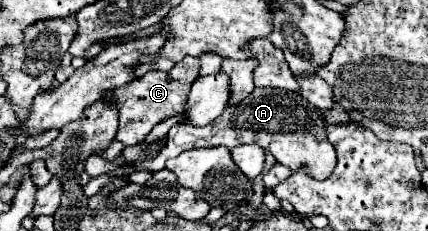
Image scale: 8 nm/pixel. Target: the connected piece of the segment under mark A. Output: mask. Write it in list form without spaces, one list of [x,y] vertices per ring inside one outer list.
[[[253,89],[253,93],[241,105],[237,107],[229,105],[223,111],[223,115],[215,119],[211,125],[195,127],[195,125],[183,123],[173,127],[167,133],[167,145],[163,147],[159,157],[155,157],[153,161],[137,163],[135,169],[151,171],[151,173],[161,171],[169,157],[177,157],[179,151],[185,151],[185,149],[203,149],[203,147],[215,147],[215,145],[233,149],[241,143],[257,143],[265,151],[269,151],[277,159],[277,163],[283,163],[291,171],[303,169],[313,179],[327,179],[335,169],[337,155],[331,143],[327,141],[325,129],[327,129],[327,123],[321,111],[315,111],[315,107],[311,107],[311,103],[307,103],[301,95],[293,97],[287,91],[267,93],[265,89]]]

